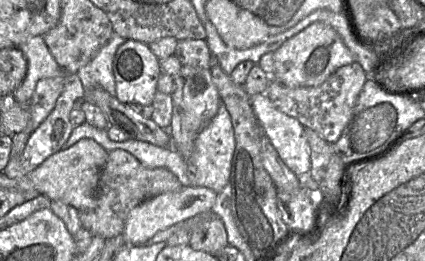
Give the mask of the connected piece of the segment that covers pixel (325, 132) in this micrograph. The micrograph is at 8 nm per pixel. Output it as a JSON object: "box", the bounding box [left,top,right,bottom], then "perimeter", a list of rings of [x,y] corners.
{"box":[266,62,367,144],"perimeter":[[[353,62],[334,72],[324,83],[313,87],[288,87],[270,78],[266,96],[282,113],[297,119],[305,128],[318,133],[330,144],[335,143],[352,117],[357,98],[367,80],[361,65]]]}

